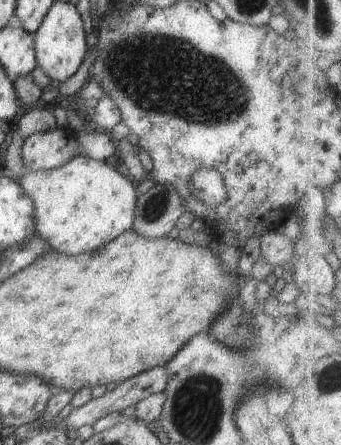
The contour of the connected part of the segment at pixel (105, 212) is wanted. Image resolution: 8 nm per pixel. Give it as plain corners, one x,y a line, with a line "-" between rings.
74,157
57,169
24,172
19,180
33,202
33,228
54,250
67,255
87,253
131,228
138,194
134,183
112,165
90,157

